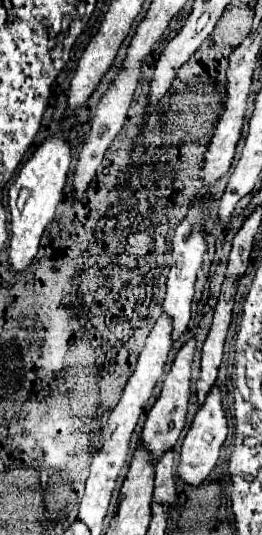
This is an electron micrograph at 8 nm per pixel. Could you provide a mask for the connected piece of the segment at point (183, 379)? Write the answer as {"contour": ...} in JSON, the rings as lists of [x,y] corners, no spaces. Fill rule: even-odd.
{"contour":[[[193,336],[179,348],[179,352],[171,364],[171,370],[169,370],[167,378],[163,380],[161,394],[159,394],[157,402],[151,406],[151,410],[147,412],[147,420],[145,420],[145,426],[141,432],[141,440],[147,448],[151,448],[155,462],[161,458],[161,454],[167,448],[173,448],[177,444],[177,438],[185,426],[187,404],[189,404],[189,396],[191,396],[189,384],[191,384],[191,364],[193,364],[193,356],[195,356],[195,344],[197,344],[197,340]]]}

